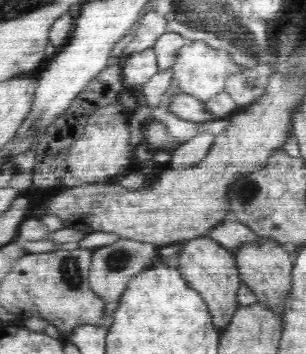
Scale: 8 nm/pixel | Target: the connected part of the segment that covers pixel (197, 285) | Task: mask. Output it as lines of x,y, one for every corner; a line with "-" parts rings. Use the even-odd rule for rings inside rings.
208,236
192,238
183,242
175,265
190,288
202,295
202,300
206,301
208,311
212,315
213,325
222,333
240,305
237,301
237,290
242,282
233,253

